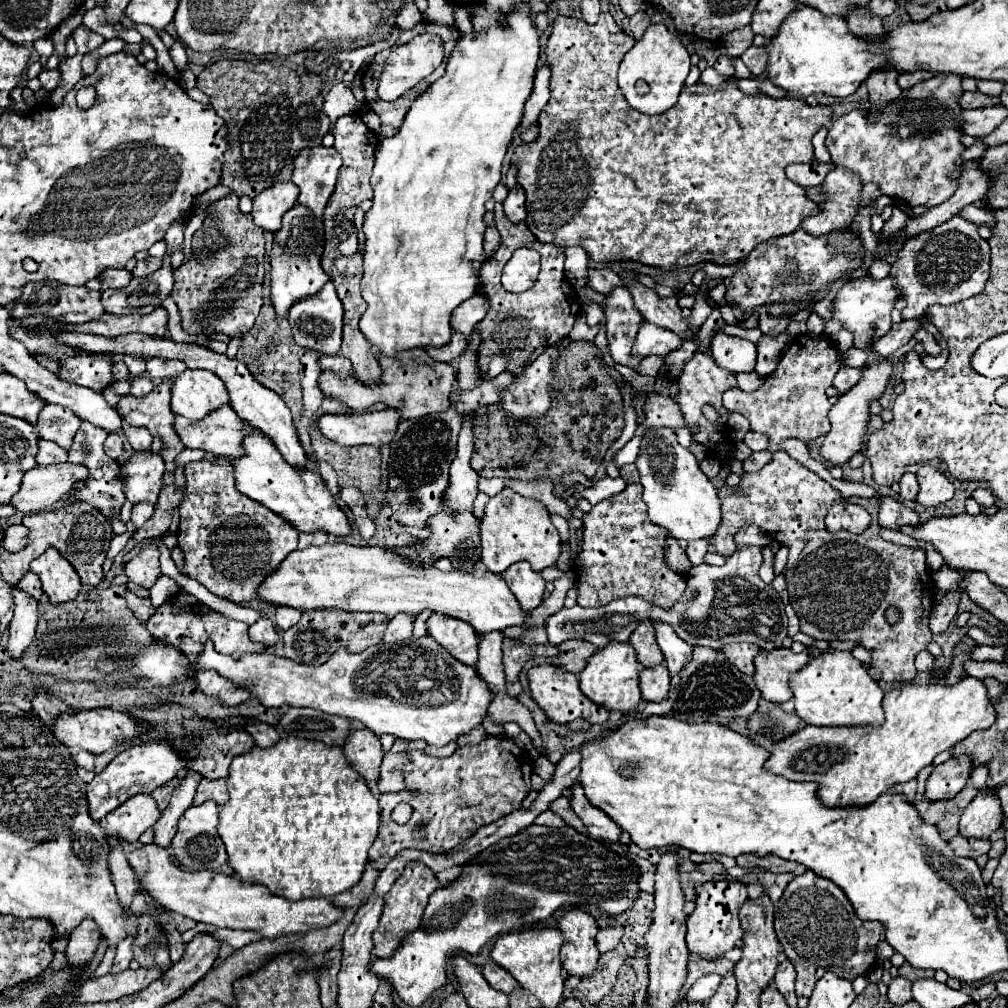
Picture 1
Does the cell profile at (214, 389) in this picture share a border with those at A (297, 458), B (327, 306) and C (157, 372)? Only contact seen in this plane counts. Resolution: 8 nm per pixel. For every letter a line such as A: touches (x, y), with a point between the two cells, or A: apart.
A: touches (216, 376)
B: apart
C: touches (178, 374)

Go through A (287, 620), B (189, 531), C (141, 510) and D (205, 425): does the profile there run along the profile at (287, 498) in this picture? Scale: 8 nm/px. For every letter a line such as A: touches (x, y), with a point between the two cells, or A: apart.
A: apart
B: touches (258, 501)
C: apart
D: touches (241, 445)

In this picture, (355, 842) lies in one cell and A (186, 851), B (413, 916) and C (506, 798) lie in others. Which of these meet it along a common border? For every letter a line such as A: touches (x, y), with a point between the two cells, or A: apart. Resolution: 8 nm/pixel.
A: touches (220, 835)
B: apart
C: touches (377, 830)

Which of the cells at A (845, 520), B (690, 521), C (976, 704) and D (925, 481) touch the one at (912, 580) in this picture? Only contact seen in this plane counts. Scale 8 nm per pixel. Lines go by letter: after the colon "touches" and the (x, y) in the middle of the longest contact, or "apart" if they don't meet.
A: touches (844, 529)
B: touches (720, 510)
C: touches (903, 684)
D: apart

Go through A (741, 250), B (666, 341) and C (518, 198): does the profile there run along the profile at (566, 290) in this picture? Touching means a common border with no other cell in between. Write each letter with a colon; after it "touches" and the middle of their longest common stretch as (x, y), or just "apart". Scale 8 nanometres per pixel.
A: touches (538, 239)
B: apart
C: touches (508, 218)

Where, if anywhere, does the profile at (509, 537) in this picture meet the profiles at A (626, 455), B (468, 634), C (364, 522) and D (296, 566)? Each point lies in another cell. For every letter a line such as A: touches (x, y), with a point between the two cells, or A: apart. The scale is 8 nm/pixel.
A: apart
B: apart
C: apart
D: touches (491, 571)

